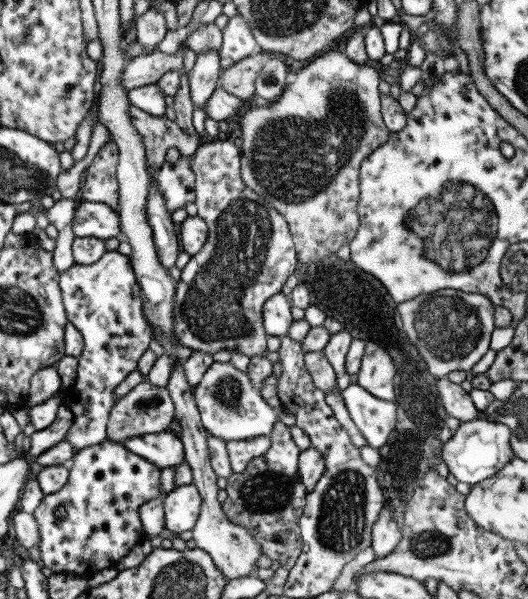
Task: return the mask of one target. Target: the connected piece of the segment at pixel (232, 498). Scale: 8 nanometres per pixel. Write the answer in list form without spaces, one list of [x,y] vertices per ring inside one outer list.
[[[276,420],[267,435],[269,448],[260,459],[250,460],[240,472],[232,472],[226,478],[226,499],[220,504],[226,519],[244,527],[257,541],[261,555],[278,561],[280,567],[289,570],[301,552],[302,540],[299,523],[307,491],[297,477],[299,447],[293,442],[289,427]]]

